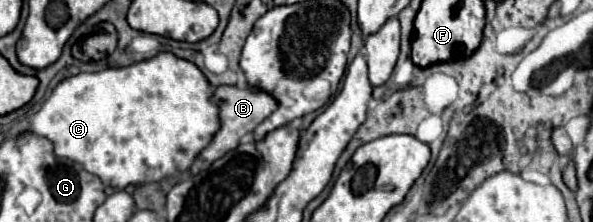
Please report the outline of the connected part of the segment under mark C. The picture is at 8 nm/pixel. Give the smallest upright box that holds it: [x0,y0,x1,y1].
[22,52,220,190]

